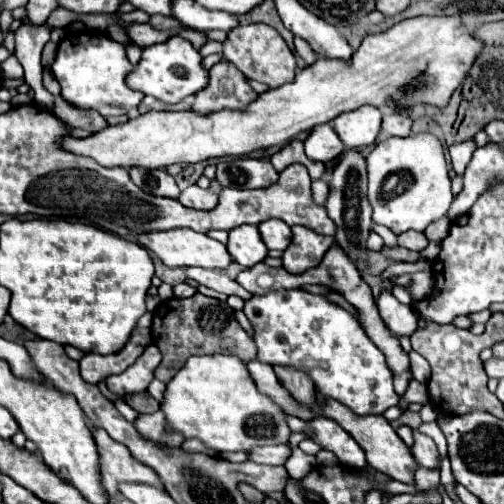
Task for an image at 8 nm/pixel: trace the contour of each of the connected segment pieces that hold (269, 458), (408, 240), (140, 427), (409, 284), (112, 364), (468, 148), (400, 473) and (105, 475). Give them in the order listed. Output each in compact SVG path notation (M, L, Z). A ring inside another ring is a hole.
M280 444L280 446L256 446L248 452L248 458L258 464L272 464L272 466L282 466L290 458L290 448Z
M408 230L408 232L402 232L398 234L398 246L404 246L408 250L414 250L414 252L420 252L424 250L428 244L426 236L422 232L414 232L414 230Z
M160 410L154 412L154 414L138 414L132 424L134 424L134 428L146 440L152 440L156 444L180 446L184 442L184 438L180 434L166 434L166 430L164 430L164 418L162 418L162 412Z
M416 272L416 274L402 274L396 278L396 284L402 284L406 288L410 288L410 294L414 300L422 300L430 294L434 280L430 272Z
M148 328L136 330L132 334L132 338L128 340L128 344L118 354L110 354L110 356L86 354L80 360L80 374L82 374L82 378L86 382L92 382L92 384L98 384L106 376L120 374L144 352L144 348L150 342L152 342L152 338L150 338L150 330Z
M466 140L466 142L460 142L460 144L450 146L452 168L456 170L456 174L464 174L464 168L468 166L474 150L476 150L476 144L472 140Z
M318 398L318 404L320 404L320 414L336 420L346 432L350 432L354 436L354 440L364 448L366 460L374 470L378 470L398 482L414 484L414 472L418 470L418 462L412 456L410 448L404 444L404 440L396 434L396 430L390 426L390 422L384 416L370 414L366 418L358 418L358 414L350 414L350 410L346 410L346 406L342 406L340 402L322 402L322 398Z
M94 430L92 434L98 442L102 482L114 502L122 500L122 492L118 488L118 484L122 482L128 482L128 484L136 482L136 484L146 484L146 486L164 490L164 484L158 478L158 474L148 466L140 464L138 460L134 460L124 444L112 440L104 430Z

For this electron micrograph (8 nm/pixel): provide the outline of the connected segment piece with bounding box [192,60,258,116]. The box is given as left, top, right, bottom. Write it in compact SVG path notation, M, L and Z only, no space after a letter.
M222 60L210 68L208 86L194 94L192 112L208 116L224 108L246 110L256 98L258 94L248 86L246 76L238 72L234 64Z

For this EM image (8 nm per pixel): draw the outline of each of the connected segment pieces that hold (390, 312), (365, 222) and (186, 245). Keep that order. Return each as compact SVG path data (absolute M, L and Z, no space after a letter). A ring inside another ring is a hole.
M382 290L378 300L376 300L376 306L378 306L378 312L384 320L384 324L388 326L388 330L394 334L394 336L412 336L416 332L416 322L418 322L418 316L412 312L410 306L398 302L394 298L394 294L390 290Z
M344 150L338 156L338 162L334 164L332 180L330 180L330 192L328 192L328 198L324 204L328 216L338 226L338 234L334 240L352 258L352 262L364 260L368 230L372 230L372 218L370 218L372 206L370 206L370 200L366 196L366 180L368 180L366 158L358 150Z
M178 228L178 230L166 230L166 232L146 232L138 236L138 242L154 252L166 266L170 268L180 268L180 266L200 266L200 268L210 268L210 270L226 270L228 264L232 262L226 246L206 234L198 234L188 228Z

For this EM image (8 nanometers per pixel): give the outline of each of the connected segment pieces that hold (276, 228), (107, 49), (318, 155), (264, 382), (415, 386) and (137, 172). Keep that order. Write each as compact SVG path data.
M266 220L258 224L260 236L264 240L264 244L268 246L268 250L284 250L290 244L292 232L290 226L282 220Z
M76 32L76 36L68 36L58 44L56 60L52 64L52 72L62 86L60 96L78 110L96 110L100 116L122 116L130 114L138 108L144 98L142 92L134 92L126 86L124 78L132 70L130 60L126 58L124 46L108 38L106 34L88 34Z
M320 124L308 132L304 140L304 148L310 160L318 160L326 164L332 162L344 150L344 144L330 124Z
M252 360L252 362L248 362L246 366L248 366L250 376L252 376L254 382L256 382L258 392L264 394L264 396L268 396L268 398L272 398L286 414L298 416L298 418L302 418L302 420L314 418L314 412L312 412L312 410L306 410L304 406L298 406L298 402L290 400L290 396L286 394L286 388L280 386L280 382L278 382L272 366L262 366L262 362L258 362L258 360Z
M412 378L405 394L401 397L398 406L400 406L404 412L407 410L408 405L411 403L419 403L421 405L425 405L429 402L429 400L427 384Z
M130 168L130 178L136 186L144 188L150 194L166 196L166 198L178 198L180 188L170 178L166 170L142 170L142 168Z

